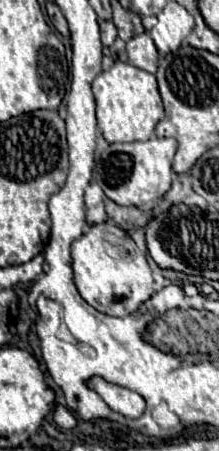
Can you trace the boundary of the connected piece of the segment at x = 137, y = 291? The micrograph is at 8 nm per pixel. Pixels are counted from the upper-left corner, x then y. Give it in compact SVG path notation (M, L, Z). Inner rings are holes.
M103 221L89 225L87 231L71 245L73 273L79 295L97 311L105 315L125 317L139 309L153 293L153 277L145 253L137 243L117 225Z

